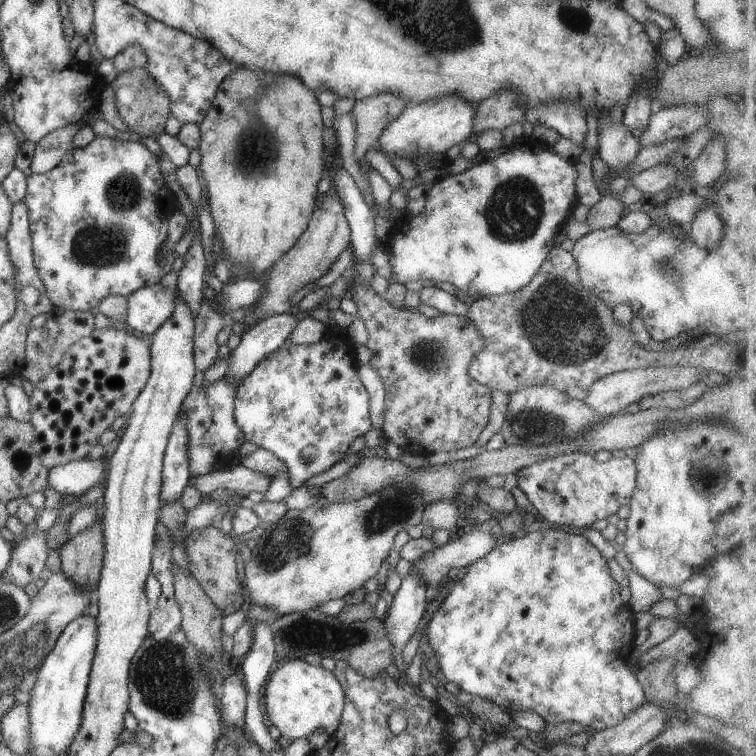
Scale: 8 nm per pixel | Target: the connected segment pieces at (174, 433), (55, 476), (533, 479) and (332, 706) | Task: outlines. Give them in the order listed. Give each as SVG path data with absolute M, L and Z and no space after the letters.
M179 414L173 421L164 450L161 488L159 488L160 508L163 508L167 502L179 500L190 478L187 464L187 440L189 440L187 428L185 428L183 416Z
M101 459L71 461L47 470L47 486L63 497L84 494L104 474Z
M571 452L558 455L530 465L513 473L517 478L517 487L535 507L543 521L554 525L570 525L579 529L589 527L595 520L605 519L617 511L619 506L629 503L630 495L636 486L636 464L631 458L611 458L607 462L598 462L591 455Z
M289 659L277 666L265 686L265 708L272 725L283 738L299 739L324 728L328 736L337 729L345 696L332 671L310 666L301 659Z

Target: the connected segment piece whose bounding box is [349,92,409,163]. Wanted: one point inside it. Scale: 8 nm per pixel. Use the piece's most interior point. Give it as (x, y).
(371, 115)

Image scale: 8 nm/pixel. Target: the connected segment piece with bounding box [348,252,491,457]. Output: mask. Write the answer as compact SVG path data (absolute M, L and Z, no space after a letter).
M351 252L350 266L355 270L353 284L348 289L356 307L354 317L358 317L365 326L368 338L364 346L371 353L368 363L377 372L385 389L381 428L386 438L402 452L421 457L433 452L453 452L471 446L487 424L491 392L489 387L473 380L467 372L471 358L483 348L483 340L475 326L465 316L440 313L430 318L418 310L394 308L381 294L370 289L367 282L359 278L355 252Z

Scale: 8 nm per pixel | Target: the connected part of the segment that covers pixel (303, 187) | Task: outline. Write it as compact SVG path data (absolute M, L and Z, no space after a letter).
M235 68L231 70L219 84L217 92L211 101L211 108L207 109L204 119L198 124L200 139L198 150L200 163L197 166L199 177L203 183L203 203L209 210L217 236L221 238L221 244L227 251L228 265L240 264L247 272L255 274L266 273L297 242L305 228L317 198L317 184L323 177L324 146L322 142L325 127L321 123L321 108L317 102L317 92L309 90L297 76L293 76L291 90L279 90L283 82L291 82L291 74L269 74L263 70L247 70L247 68Z

